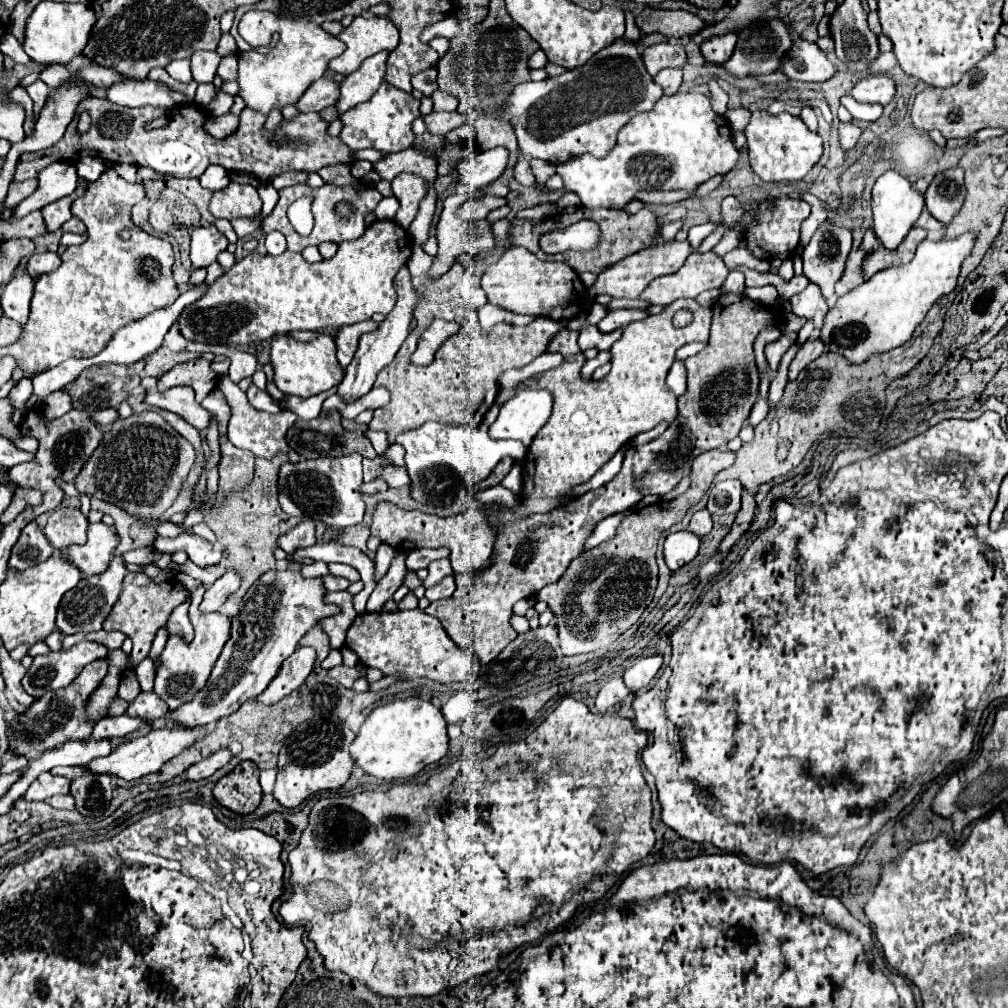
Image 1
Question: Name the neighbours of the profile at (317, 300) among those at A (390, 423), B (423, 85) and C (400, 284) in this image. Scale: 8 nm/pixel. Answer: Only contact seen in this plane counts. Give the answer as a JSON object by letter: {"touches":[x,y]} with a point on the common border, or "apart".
{"A":{"touches":[410,254]},"B":"apart","C":{"touches":[394,289]}}

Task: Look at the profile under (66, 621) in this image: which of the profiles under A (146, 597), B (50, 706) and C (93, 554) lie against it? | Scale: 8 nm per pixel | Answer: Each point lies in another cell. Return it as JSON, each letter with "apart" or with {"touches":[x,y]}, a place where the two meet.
{"A":{"touches":[115,601]},"B":"apart","C":{"touches":[100,572]}}

